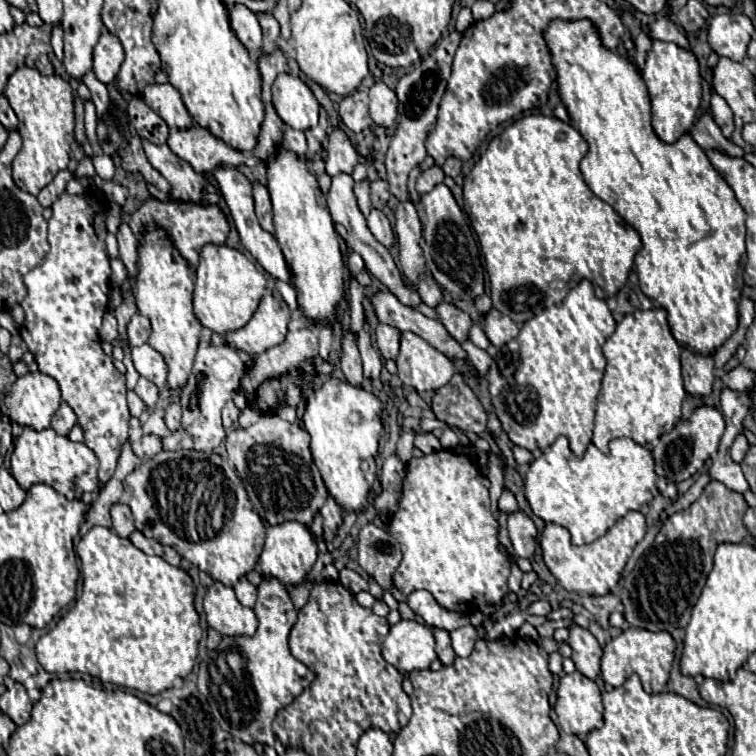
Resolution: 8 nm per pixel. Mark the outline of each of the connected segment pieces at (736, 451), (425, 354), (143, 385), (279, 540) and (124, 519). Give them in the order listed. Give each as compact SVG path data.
M739 433L739 435L735 437L735 441L733 441L733 447L731 447L731 457L735 459L735 463L741 463L741 461L743 461L747 449L749 449L747 437L745 437L743 433Z
M405 331L401 335L401 351L395 359L399 373L397 377L421 391L437 391L447 385L449 379L457 373L457 367L443 353L435 351L425 339L415 333Z
M139 377L137 385L135 385L135 393L145 401L147 407L155 407L157 405L157 397L159 397L159 391L155 387L155 383L151 383L149 379L145 377Z
M285 521L279 525L267 527L263 553L259 559L261 559L263 575L275 575L277 579L283 579L285 585L297 585L305 579L305 575L309 573L309 569L317 559L317 543L307 525L299 521Z
M125 503L111 505L111 519L113 519L113 531L129 537L131 531L135 531L135 525L131 523L131 509Z

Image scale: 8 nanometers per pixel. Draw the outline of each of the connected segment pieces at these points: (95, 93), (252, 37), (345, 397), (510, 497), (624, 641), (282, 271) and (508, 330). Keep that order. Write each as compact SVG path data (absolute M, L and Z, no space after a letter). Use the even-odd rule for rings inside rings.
M87 71L81 81L83 81L83 83L87 85L87 89L91 91L91 99L93 99L93 103L95 103L95 107L97 107L97 115L99 115L99 117L105 115L105 113L109 111L109 93L107 93L105 83L101 83L101 81L95 77L93 71Z
M237 3L231 7L229 19L231 19L231 27L233 27L235 35L249 49L249 53L251 55L259 53L259 49L261 49L261 25L257 21L257 15L253 11L249 11L245 5Z
M331 377L307 397L303 425L311 435L313 461L335 501L347 511L365 507L369 489L377 475L375 455L383 431L379 397L363 387L351 385L347 379Z
M505 487L505 489L503 489L503 495L501 495L501 499L499 499L499 509L505 511L505 513L511 513L511 511L515 511L515 507L517 507L515 495Z
M629 627L605 643L601 657L601 677L605 683L621 687L631 673L637 673L647 693L661 693L667 685L673 657L675 657L675 641L667 631L653 633L647 629Z
M225 165L217 167L217 169L213 171L213 177L215 177L215 181L217 181L217 185L219 185L221 193L223 193L223 199L225 199L225 203L227 203L229 211L231 211L231 217L233 217L233 221L235 221L235 227L237 227L237 231L239 231L239 235L241 235L241 241L243 241L245 249L261 263L261 267L263 267L269 275L273 275L273 277L279 279L279 281L291 283L291 271L289 271L289 265L287 265L285 259L283 259L283 253L281 253L281 249L279 249L277 239L275 239L271 233L267 233L267 231L259 225L259 221L257 221L257 217L255 217L253 199L251 199L251 181L249 181L243 173L239 173L237 169L231 169L231 167L225 167Z
M491 309L489 315L483 319L483 329L485 329L489 341L497 347L503 343L509 343L519 333L519 327L507 315L503 315L495 309Z

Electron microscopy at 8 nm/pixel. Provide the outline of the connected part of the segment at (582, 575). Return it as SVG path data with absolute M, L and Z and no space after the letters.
M631 511L625 517L621 517L601 539L577 547L571 543L569 531L557 523L547 523L543 533L541 533L541 549L543 549L543 559L547 569L555 575L555 579L567 589L575 593L587 593L593 597L607 595L621 577L621 571L625 569L627 559L631 557L635 545L643 539L645 535L645 517L639 511Z

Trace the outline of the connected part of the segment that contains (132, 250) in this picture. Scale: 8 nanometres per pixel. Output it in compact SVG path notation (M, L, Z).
M127 223L119 225L119 231L115 233L115 237L119 243L119 257L125 263L129 275L135 277L135 271L137 271L137 237L133 235L133 231L129 229Z

